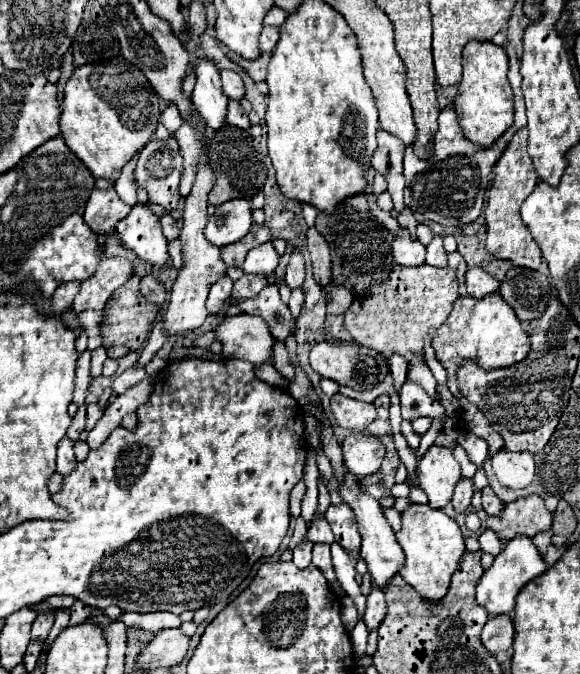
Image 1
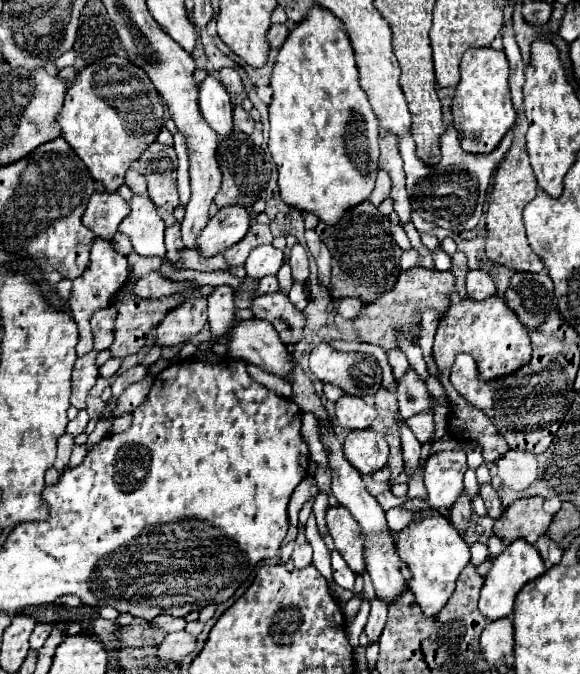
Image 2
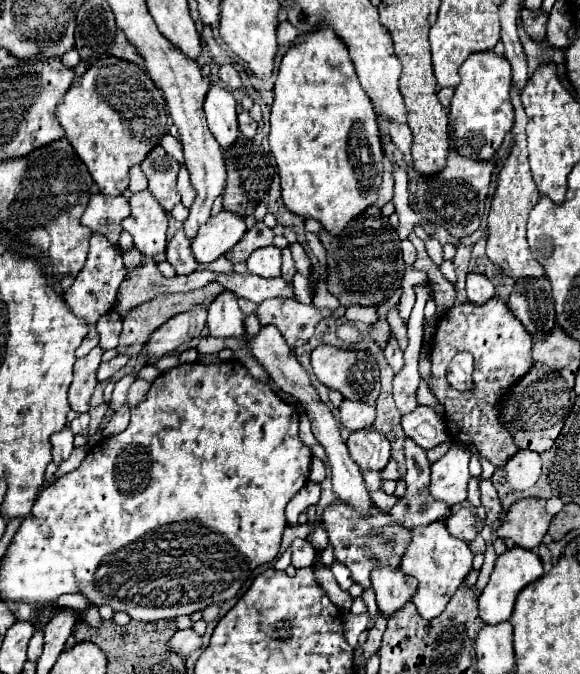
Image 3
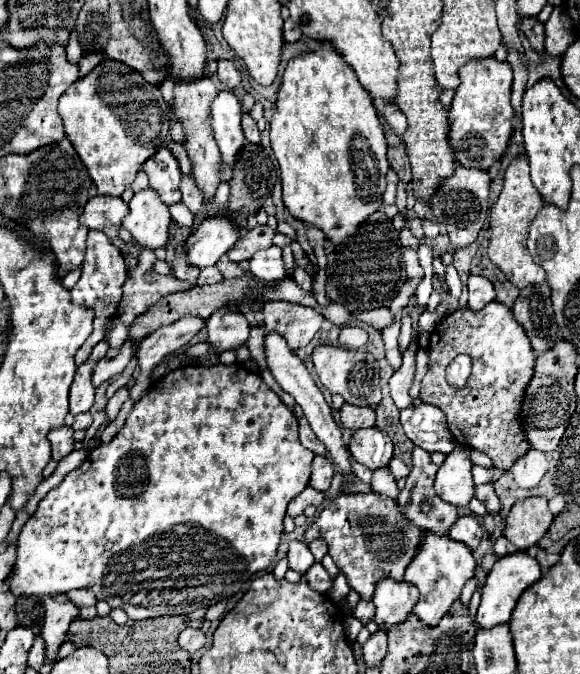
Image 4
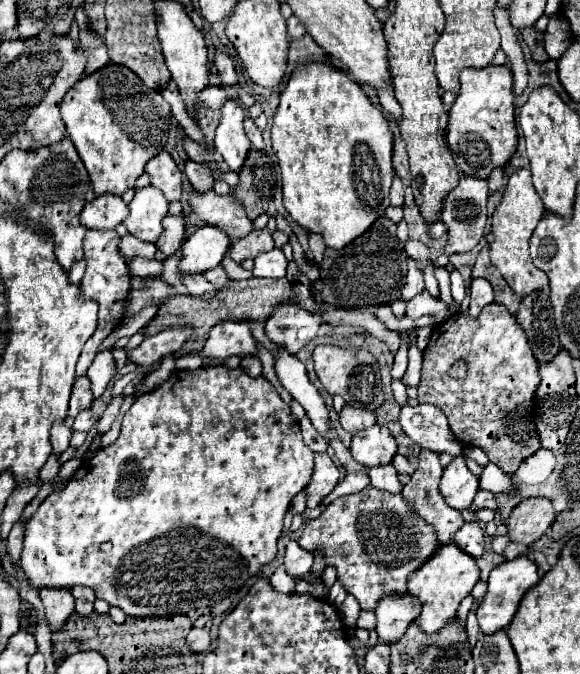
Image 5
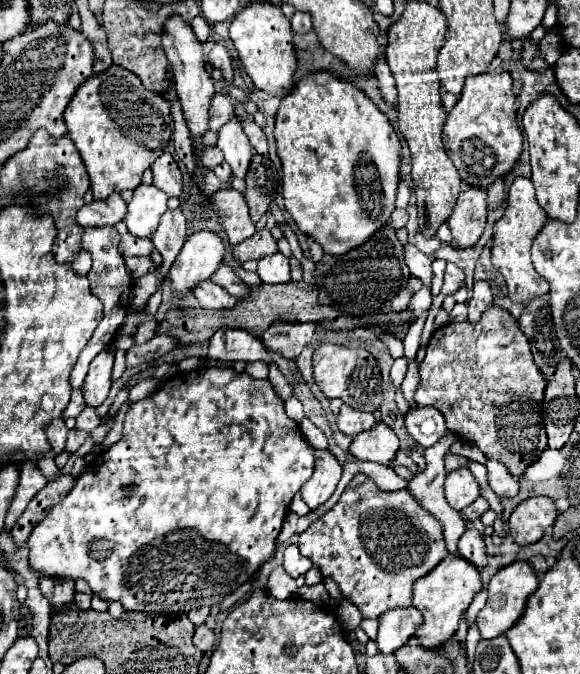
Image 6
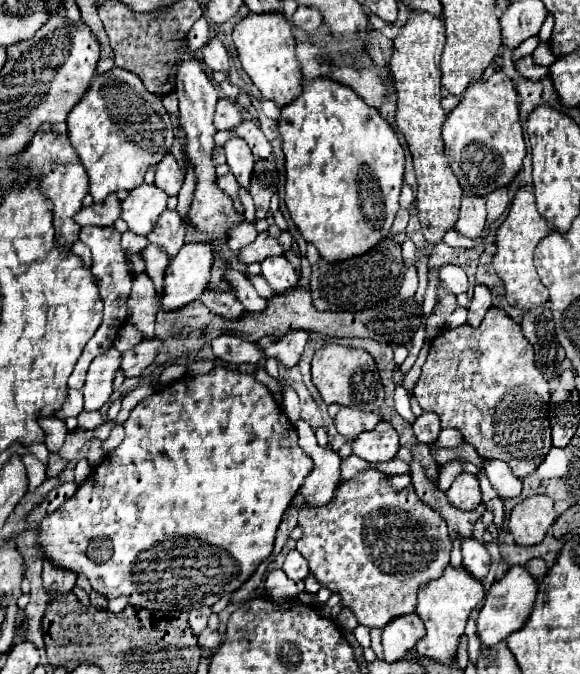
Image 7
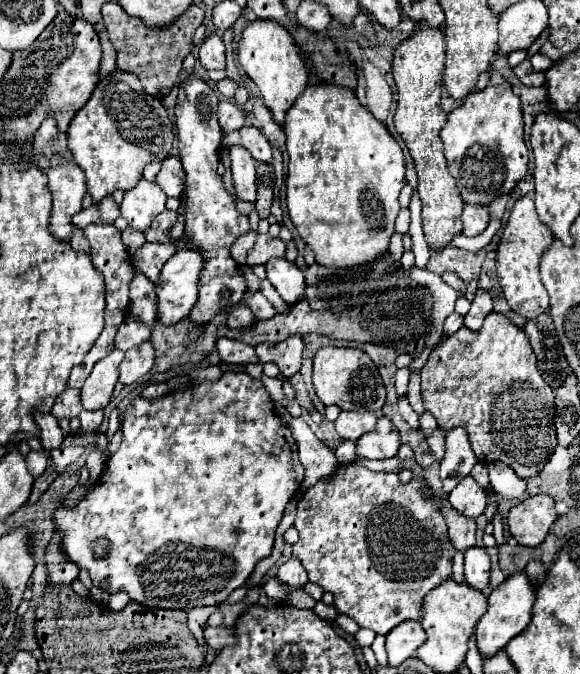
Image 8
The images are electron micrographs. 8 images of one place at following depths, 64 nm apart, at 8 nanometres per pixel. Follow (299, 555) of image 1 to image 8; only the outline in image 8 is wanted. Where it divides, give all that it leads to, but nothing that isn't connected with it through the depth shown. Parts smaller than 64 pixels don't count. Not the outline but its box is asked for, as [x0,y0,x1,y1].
[276,556,308,588]

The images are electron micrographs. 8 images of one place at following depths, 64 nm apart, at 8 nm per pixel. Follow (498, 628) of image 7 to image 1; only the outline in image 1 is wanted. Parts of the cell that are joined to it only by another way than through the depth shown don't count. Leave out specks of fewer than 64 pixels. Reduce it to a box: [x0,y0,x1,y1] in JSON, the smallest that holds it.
[476,536,548,616]

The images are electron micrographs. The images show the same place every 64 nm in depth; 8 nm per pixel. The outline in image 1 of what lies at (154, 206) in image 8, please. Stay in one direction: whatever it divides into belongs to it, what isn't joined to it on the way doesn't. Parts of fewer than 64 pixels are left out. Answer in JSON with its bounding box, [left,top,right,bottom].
[116,204,170,274]

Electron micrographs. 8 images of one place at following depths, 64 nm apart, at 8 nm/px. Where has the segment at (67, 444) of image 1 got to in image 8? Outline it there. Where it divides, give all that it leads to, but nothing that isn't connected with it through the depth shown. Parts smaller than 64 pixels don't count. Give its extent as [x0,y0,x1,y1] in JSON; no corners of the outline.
[34,412,64,452]

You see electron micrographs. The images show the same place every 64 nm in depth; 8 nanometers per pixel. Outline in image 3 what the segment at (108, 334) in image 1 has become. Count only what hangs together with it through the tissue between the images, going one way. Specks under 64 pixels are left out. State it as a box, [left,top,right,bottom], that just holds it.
[118,282,224,356]

